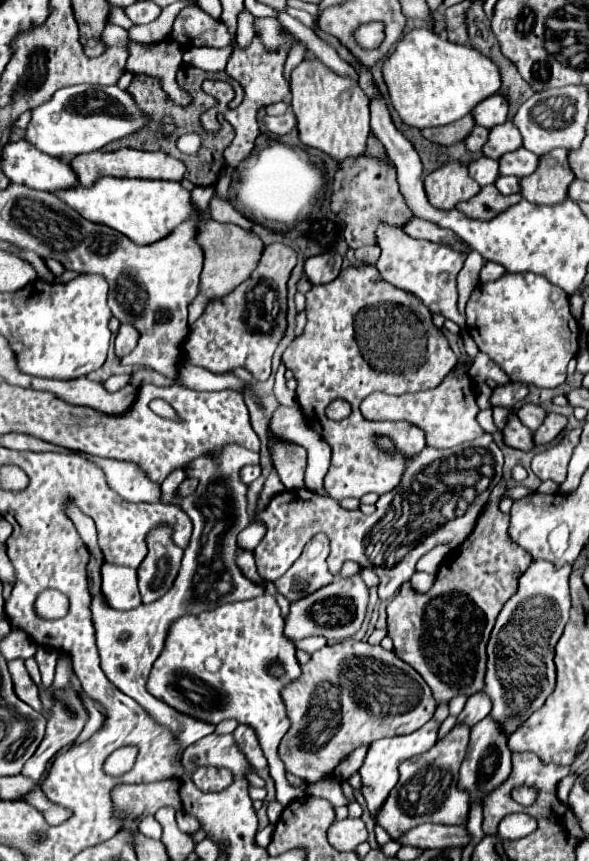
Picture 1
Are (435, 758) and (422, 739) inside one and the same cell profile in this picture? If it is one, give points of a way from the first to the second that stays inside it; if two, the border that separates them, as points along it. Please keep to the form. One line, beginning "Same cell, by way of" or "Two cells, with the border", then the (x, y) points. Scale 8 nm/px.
Two cells, with the border (378, 814), (382, 803), (384, 803), (390, 791), (399, 781), (399, 766), (404, 761), (429, 751), (439, 738)

